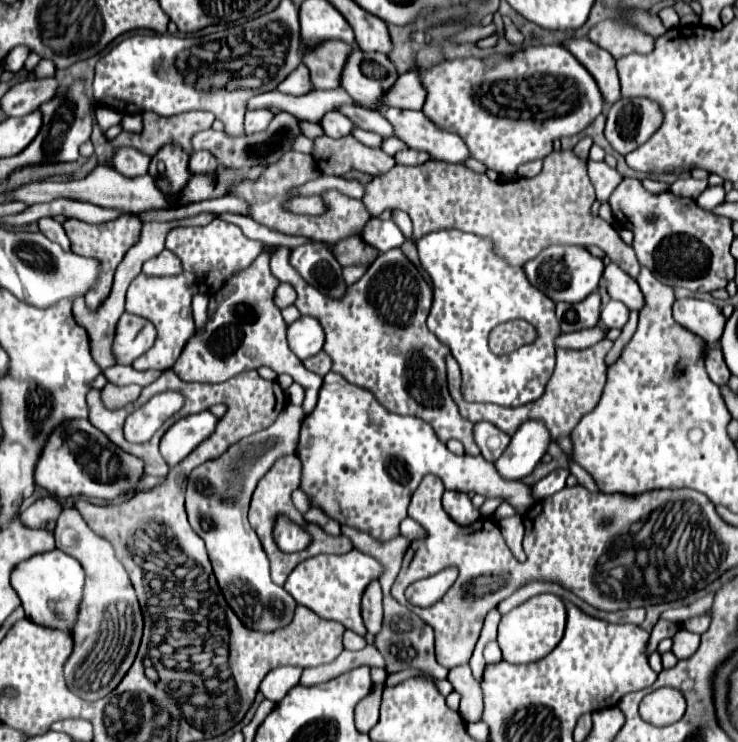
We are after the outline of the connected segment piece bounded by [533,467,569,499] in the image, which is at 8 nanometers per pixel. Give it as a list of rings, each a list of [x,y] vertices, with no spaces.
[[[555,469],[551,471],[547,477],[543,477],[539,483],[533,485],[533,495],[535,499],[543,499],[543,497],[549,497],[553,493],[557,493],[559,489],[565,487],[565,479],[569,477],[569,469]]]

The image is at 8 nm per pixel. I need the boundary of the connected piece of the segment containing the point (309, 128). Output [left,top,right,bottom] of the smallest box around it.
[299,121,323,139]

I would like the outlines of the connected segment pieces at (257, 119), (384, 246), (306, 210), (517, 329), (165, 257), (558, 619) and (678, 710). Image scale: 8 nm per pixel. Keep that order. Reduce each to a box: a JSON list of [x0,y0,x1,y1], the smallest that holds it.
[[245,109,275,133],[361,219,405,253],[285,197,327,215],[491,321,537,351],[143,251,181,277],[497,594,566,663],[645,689,685,725]]

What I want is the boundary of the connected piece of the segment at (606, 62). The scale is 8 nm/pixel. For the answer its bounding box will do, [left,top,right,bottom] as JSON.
[561,37,621,105]

